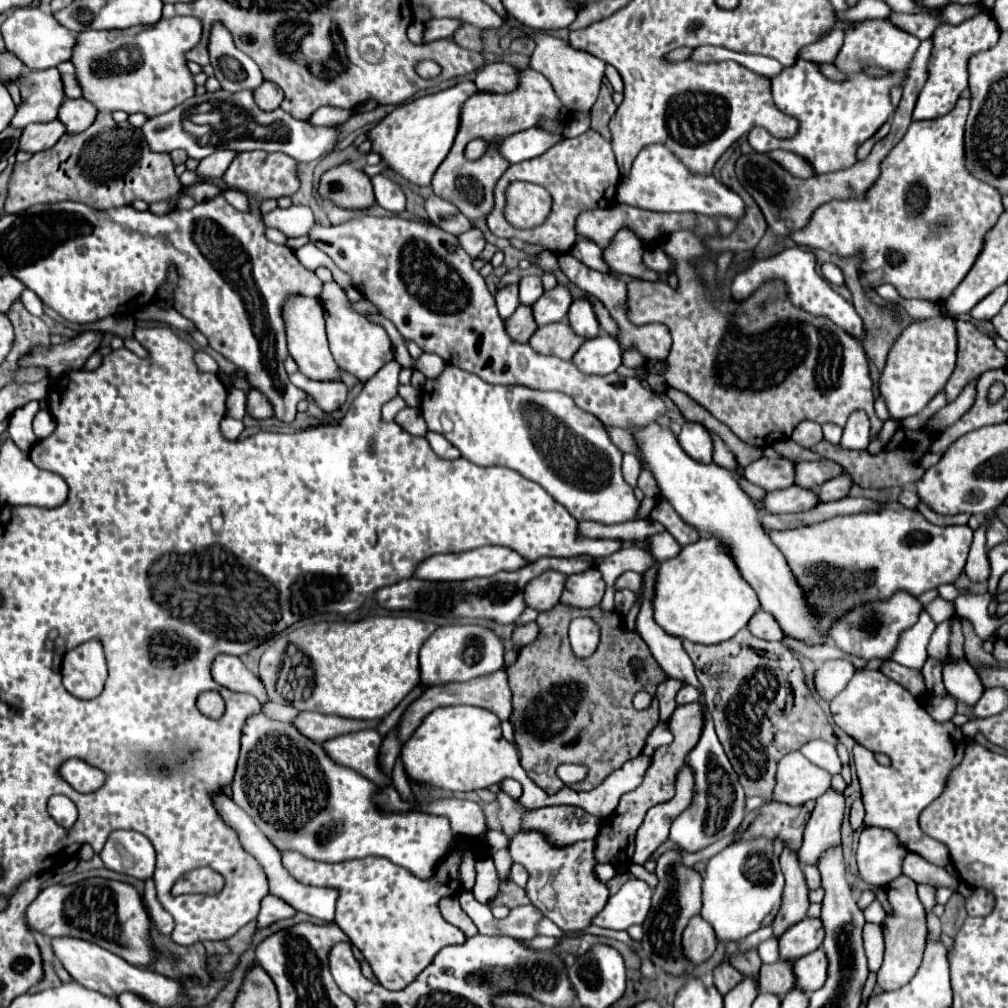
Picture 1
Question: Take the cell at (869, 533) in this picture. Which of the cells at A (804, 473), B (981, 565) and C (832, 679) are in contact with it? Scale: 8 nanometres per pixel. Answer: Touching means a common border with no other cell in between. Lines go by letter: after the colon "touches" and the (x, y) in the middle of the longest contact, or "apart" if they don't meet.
A: apart
B: touches (969, 551)
C: apart

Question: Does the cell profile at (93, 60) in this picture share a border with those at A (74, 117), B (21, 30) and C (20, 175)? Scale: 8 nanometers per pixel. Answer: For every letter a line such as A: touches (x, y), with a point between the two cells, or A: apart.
A: touches (90, 103)
B: touches (72, 47)
C: touches (105, 111)

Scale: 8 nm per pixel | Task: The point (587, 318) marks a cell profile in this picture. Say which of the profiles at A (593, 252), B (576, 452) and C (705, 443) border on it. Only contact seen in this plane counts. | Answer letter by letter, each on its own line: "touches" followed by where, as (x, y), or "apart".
A: apart
B: apart
C: apart

